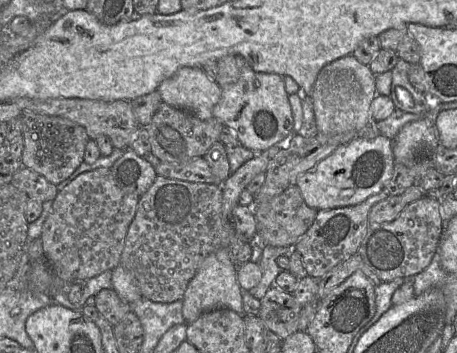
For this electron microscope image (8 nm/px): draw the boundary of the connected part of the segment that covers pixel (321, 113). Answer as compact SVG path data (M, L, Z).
M352 55L325 65L319 71L311 92L317 134L331 136L365 128L369 124L369 110L376 95L375 75Z

